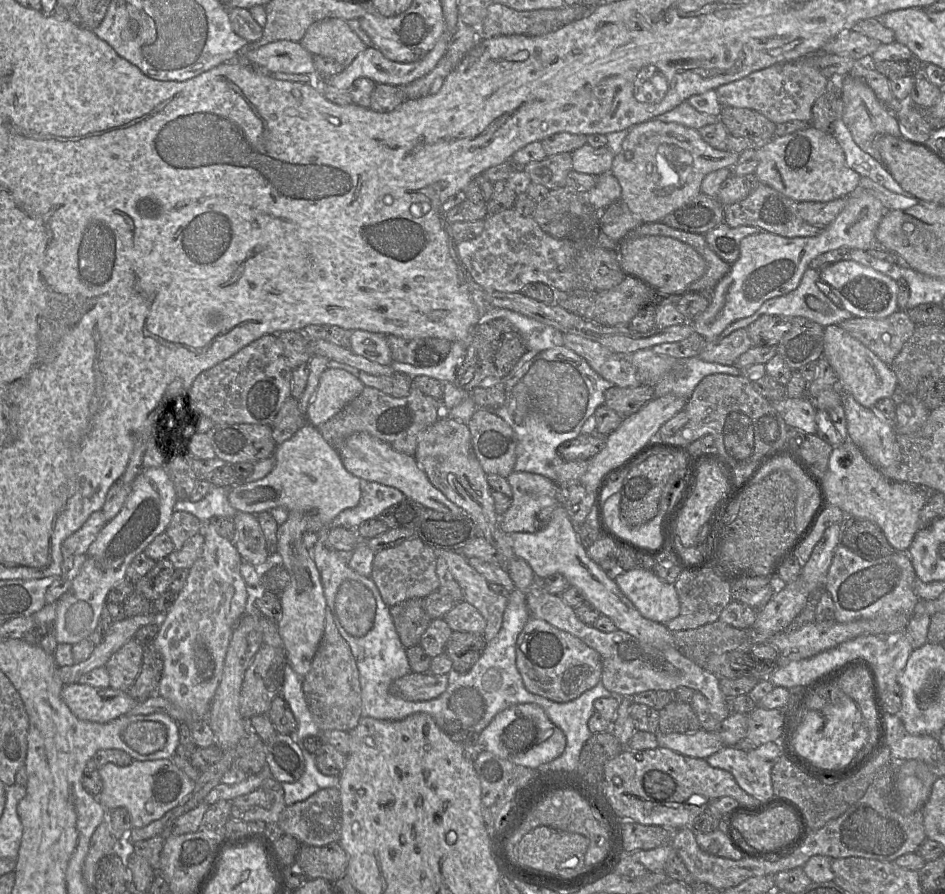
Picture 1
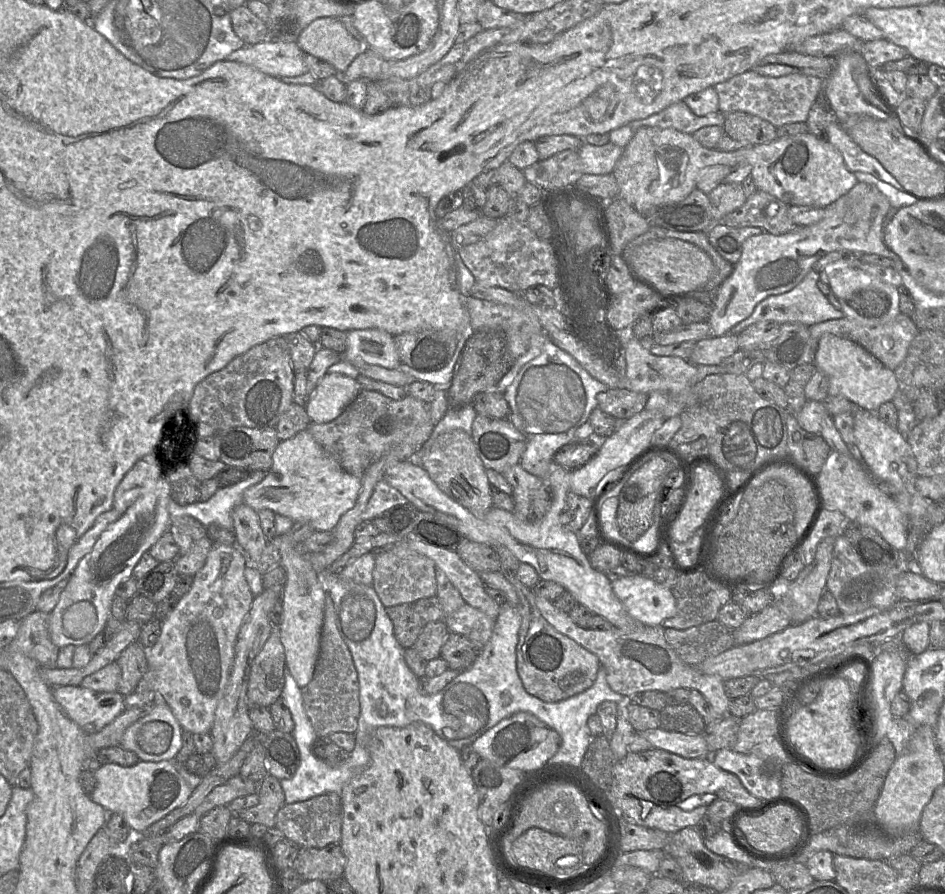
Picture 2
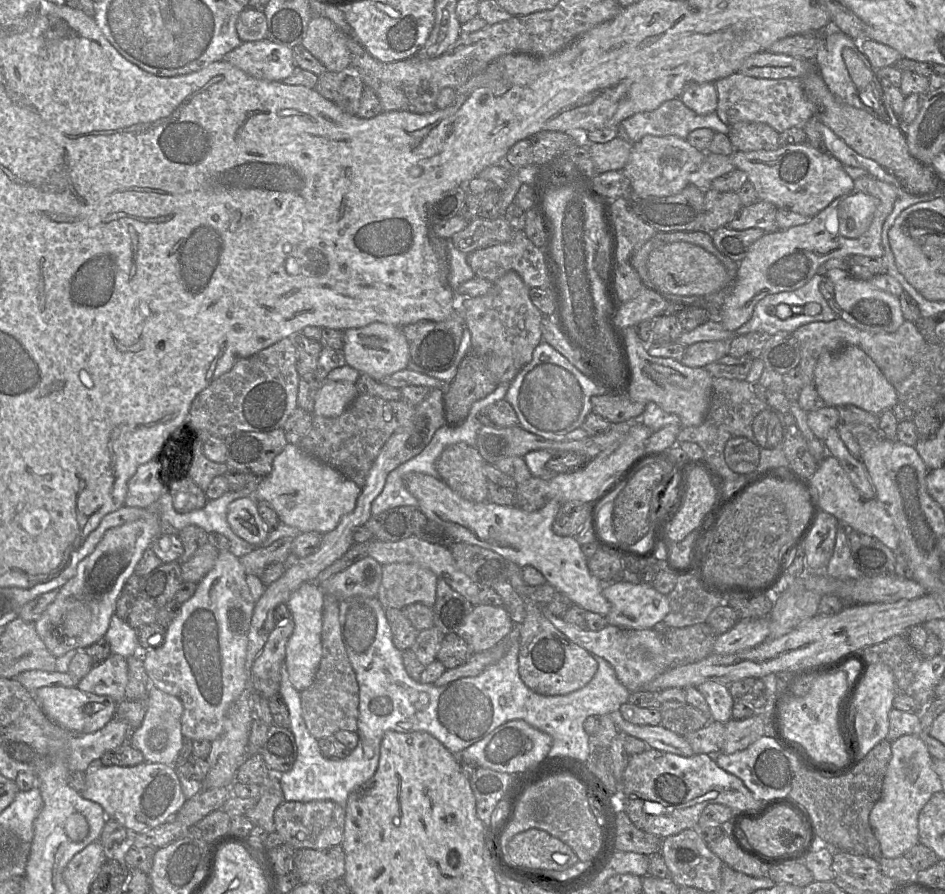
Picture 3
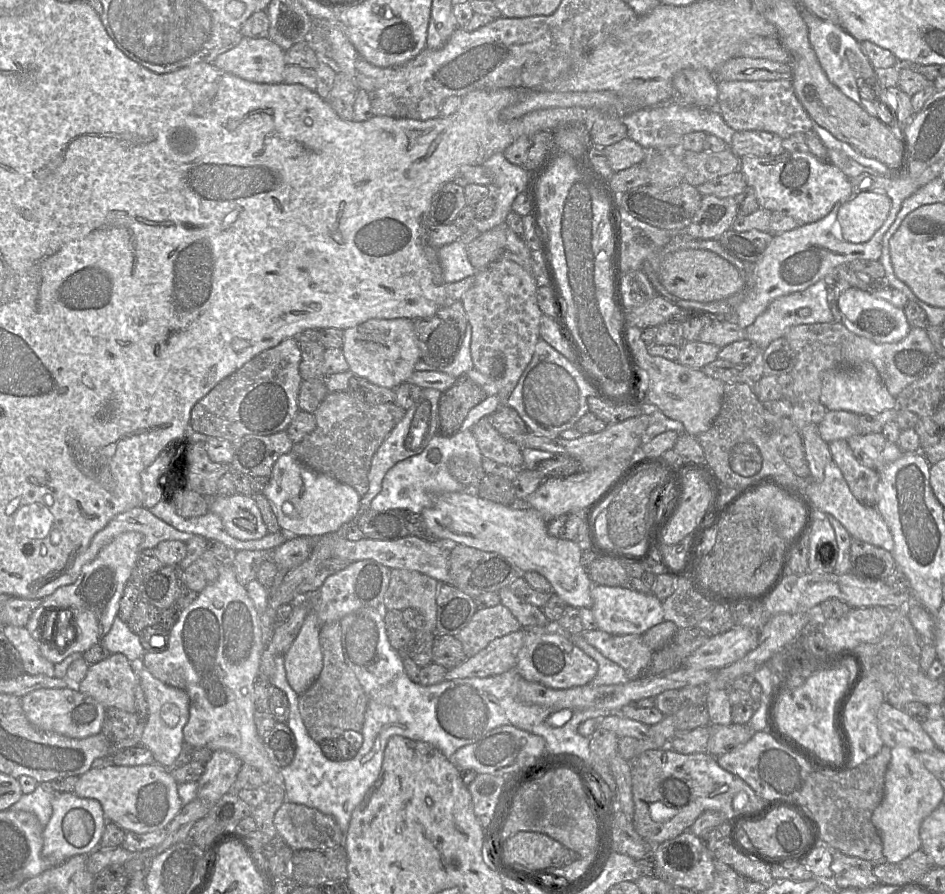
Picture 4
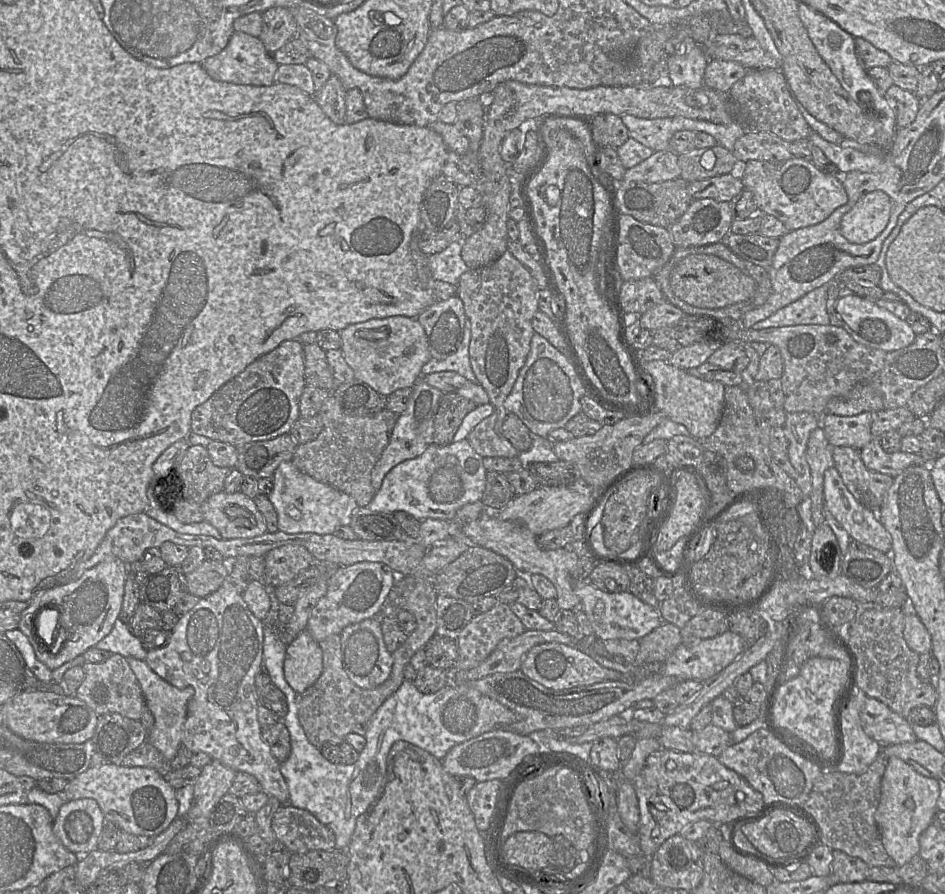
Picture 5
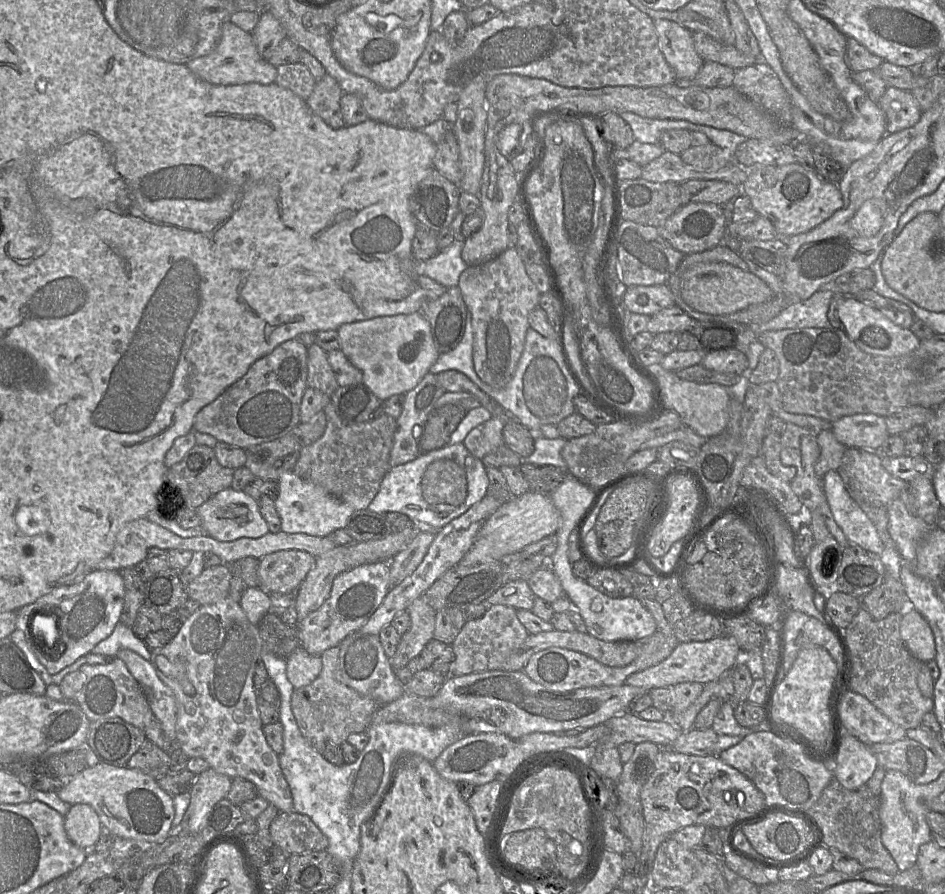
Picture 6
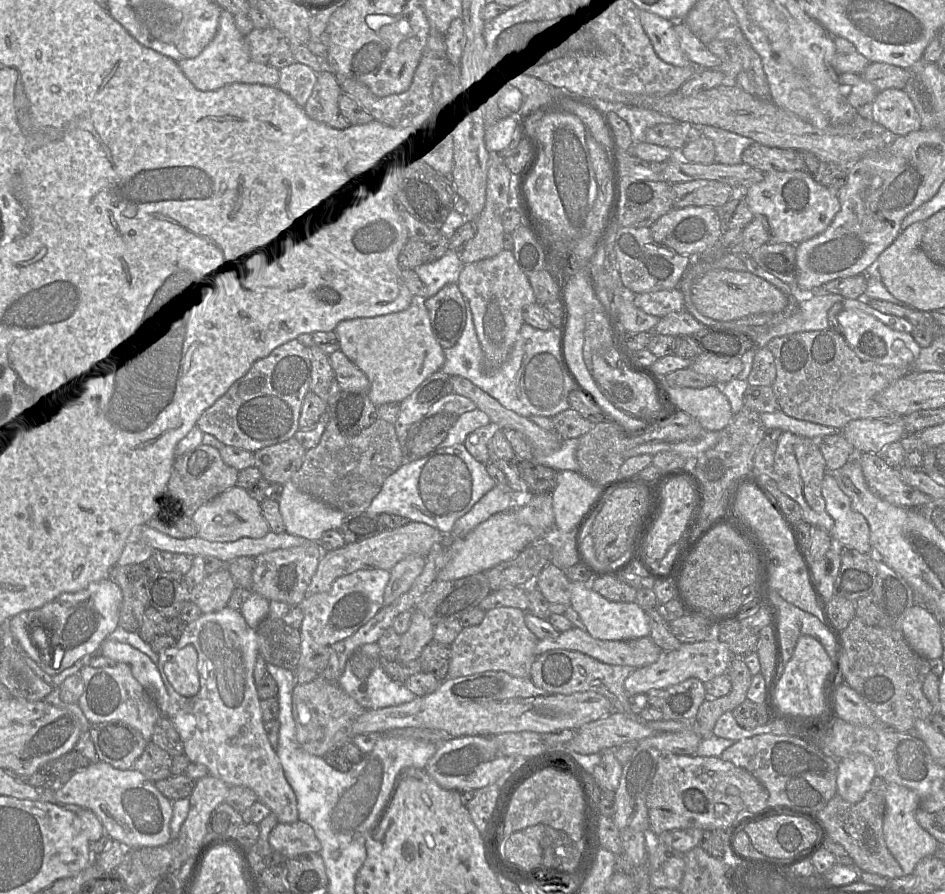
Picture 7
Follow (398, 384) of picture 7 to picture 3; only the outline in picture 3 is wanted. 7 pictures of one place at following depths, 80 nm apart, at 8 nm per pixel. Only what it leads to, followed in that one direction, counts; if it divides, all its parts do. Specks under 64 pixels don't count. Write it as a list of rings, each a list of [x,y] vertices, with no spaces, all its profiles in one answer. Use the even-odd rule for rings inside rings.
[[[373,322],[362,328],[352,328],[344,331],[345,343],[343,354],[346,364],[367,374],[376,381],[406,369],[409,360],[409,345],[402,328],[390,324]]]

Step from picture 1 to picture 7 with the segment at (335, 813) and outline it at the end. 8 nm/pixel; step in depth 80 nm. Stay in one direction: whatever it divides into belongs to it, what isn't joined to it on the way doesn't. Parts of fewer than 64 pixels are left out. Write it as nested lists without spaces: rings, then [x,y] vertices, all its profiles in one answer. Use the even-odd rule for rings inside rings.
[[[298,820],[294,823],[278,823],[269,835],[273,850],[287,858],[306,853],[320,853],[322,845],[311,825]]]

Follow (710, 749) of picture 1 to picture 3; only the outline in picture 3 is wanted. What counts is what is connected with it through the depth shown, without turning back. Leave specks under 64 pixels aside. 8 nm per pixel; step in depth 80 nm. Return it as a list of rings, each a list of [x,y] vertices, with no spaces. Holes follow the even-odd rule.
[[[619,711],[618,715],[615,715],[615,723],[620,732],[643,740],[653,749],[682,757],[694,755],[690,744],[683,736],[664,728],[661,724],[657,726],[632,724],[624,720]]]

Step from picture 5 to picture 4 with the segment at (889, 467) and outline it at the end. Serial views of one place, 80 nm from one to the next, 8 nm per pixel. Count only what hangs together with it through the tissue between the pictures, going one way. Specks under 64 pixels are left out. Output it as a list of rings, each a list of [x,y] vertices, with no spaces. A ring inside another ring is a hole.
[[[881,433],[858,434],[847,439],[854,456],[866,467],[880,471],[886,465],[899,459],[904,451],[894,443],[887,441]]]

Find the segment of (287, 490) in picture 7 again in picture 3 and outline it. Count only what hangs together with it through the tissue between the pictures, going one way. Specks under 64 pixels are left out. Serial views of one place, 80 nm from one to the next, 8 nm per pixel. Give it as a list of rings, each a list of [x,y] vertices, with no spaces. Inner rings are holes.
[[[287,443],[273,460],[272,471],[262,477],[254,492],[256,501],[268,502],[279,520],[300,532],[325,534],[355,508],[361,488],[331,466],[305,454],[298,445]]]

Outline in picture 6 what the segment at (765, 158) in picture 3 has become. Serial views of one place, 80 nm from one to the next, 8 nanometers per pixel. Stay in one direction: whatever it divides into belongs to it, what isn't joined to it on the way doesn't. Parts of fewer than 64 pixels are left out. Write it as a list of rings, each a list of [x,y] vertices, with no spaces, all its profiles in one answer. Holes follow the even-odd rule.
[[[798,162],[784,166],[755,164],[746,169],[747,179],[742,185],[742,191],[748,195],[757,214],[772,222],[778,238],[787,239],[806,233],[843,207],[838,184],[823,180],[813,168]]]

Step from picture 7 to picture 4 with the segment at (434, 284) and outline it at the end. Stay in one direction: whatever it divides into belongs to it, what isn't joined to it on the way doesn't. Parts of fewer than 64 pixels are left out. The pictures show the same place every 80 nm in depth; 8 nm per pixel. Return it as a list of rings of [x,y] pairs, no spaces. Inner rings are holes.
[[[461,241],[444,245],[437,253],[445,283],[458,282],[477,273],[467,255],[466,245]]]

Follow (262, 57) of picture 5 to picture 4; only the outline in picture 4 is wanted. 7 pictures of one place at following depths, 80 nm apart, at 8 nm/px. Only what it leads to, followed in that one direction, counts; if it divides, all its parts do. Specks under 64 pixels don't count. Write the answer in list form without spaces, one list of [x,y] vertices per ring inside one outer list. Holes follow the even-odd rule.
[[[242,37],[232,49],[213,62],[218,69],[244,80],[263,83],[284,83],[285,51],[270,38]]]

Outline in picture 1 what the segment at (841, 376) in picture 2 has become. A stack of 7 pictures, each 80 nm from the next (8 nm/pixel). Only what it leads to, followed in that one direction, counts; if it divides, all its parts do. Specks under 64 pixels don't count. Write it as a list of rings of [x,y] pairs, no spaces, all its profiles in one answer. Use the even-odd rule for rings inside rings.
[[[829,325],[824,328],[823,357],[836,372],[839,389],[850,393],[858,403],[871,409],[878,400],[892,397],[898,385],[892,367],[839,325]]]

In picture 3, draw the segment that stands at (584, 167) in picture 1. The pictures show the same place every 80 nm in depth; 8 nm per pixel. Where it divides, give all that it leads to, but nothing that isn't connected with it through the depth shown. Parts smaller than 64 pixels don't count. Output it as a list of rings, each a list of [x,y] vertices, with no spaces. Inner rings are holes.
[[[619,137],[606,143],[592,143],[590,155],[597,174],[622,170],[627,163],[633,143]]]

